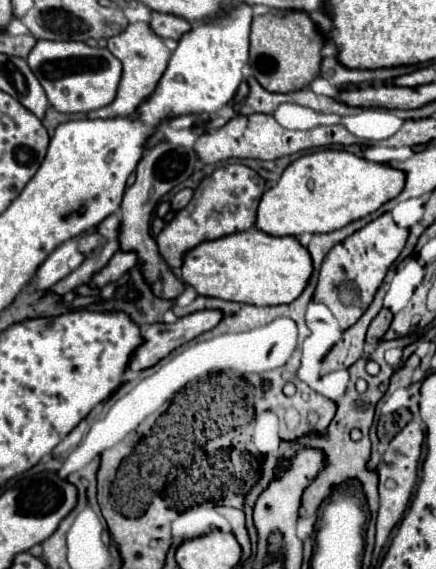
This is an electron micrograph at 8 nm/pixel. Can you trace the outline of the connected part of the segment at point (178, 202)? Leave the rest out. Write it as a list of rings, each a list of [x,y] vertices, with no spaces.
[[[181,189],[181,191],[171,199],[171,207],[173,207],[175,211],[179,211],[179,209],[183,209],[183,207],[191,201],[191,197],[193,197],[193,189]]]

